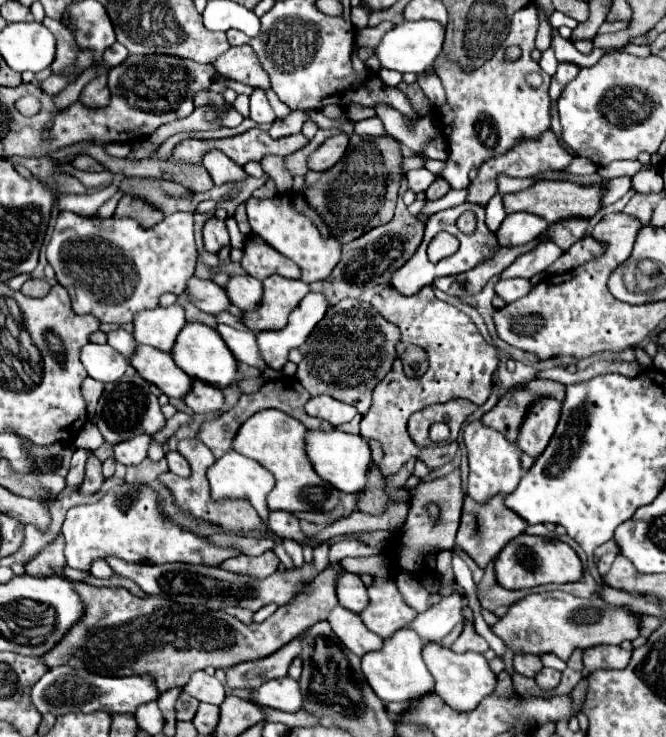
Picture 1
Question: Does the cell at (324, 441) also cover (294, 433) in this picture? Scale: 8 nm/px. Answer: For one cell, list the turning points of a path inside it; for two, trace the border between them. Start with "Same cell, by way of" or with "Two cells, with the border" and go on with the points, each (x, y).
Two cells, with the border (308, 430), (305, 436), (305, 452), (309, 457), (310, 463), (313, 465), (313, 470), (324, 480), (324, 483), (331, 484), (333, 488), (342, 493)

